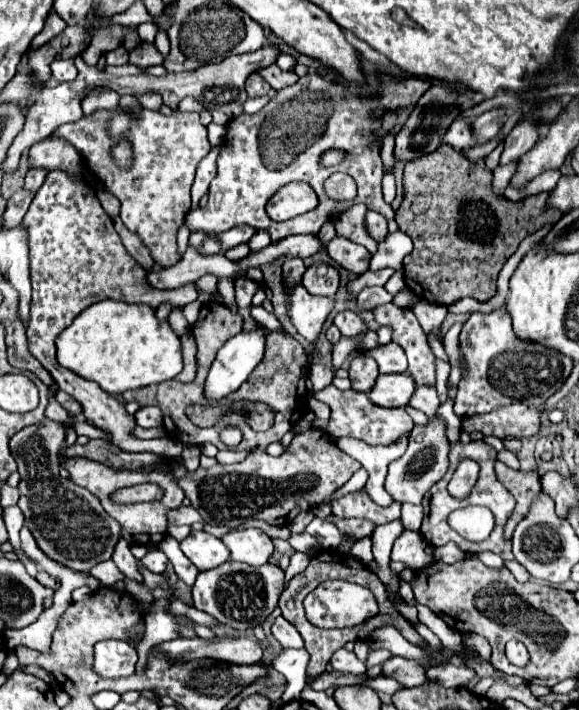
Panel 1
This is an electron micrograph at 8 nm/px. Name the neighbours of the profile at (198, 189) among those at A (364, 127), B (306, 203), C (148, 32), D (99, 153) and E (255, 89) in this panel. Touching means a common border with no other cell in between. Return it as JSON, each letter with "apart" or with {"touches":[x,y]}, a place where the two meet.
{"A":{"touches":[216,167]},"B":"apart","C":"apart","D":{"touches":[194,177]},"E":"apart"}

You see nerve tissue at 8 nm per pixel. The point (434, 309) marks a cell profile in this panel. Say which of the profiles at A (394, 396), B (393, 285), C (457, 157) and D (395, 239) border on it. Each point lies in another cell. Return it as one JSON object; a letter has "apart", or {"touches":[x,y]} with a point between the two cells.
{"A":"apart","B":"apart","C":{"touches":[433,302]},"D":"apart"}

